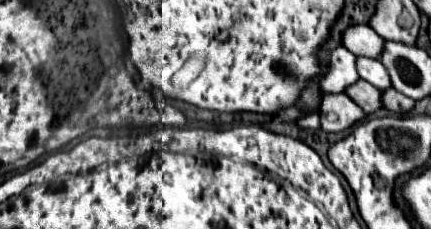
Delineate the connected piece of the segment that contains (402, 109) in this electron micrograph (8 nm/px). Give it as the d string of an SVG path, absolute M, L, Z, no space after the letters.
M388 89L388 93L384 91L384 107L392 113L408 113L414 109L414 101L396 89Z

